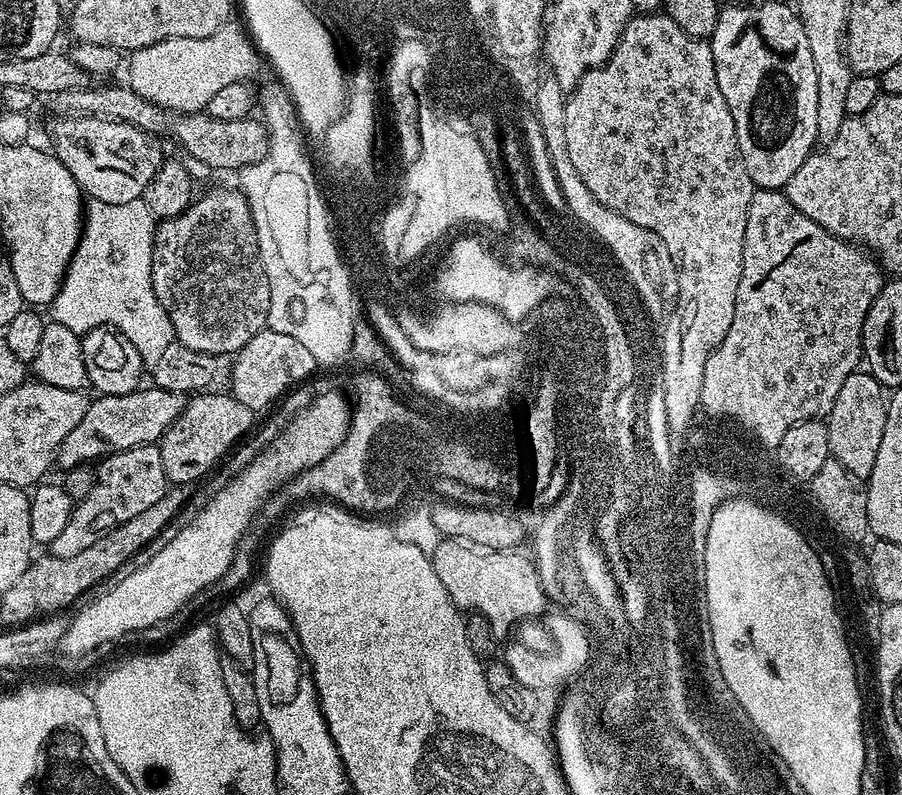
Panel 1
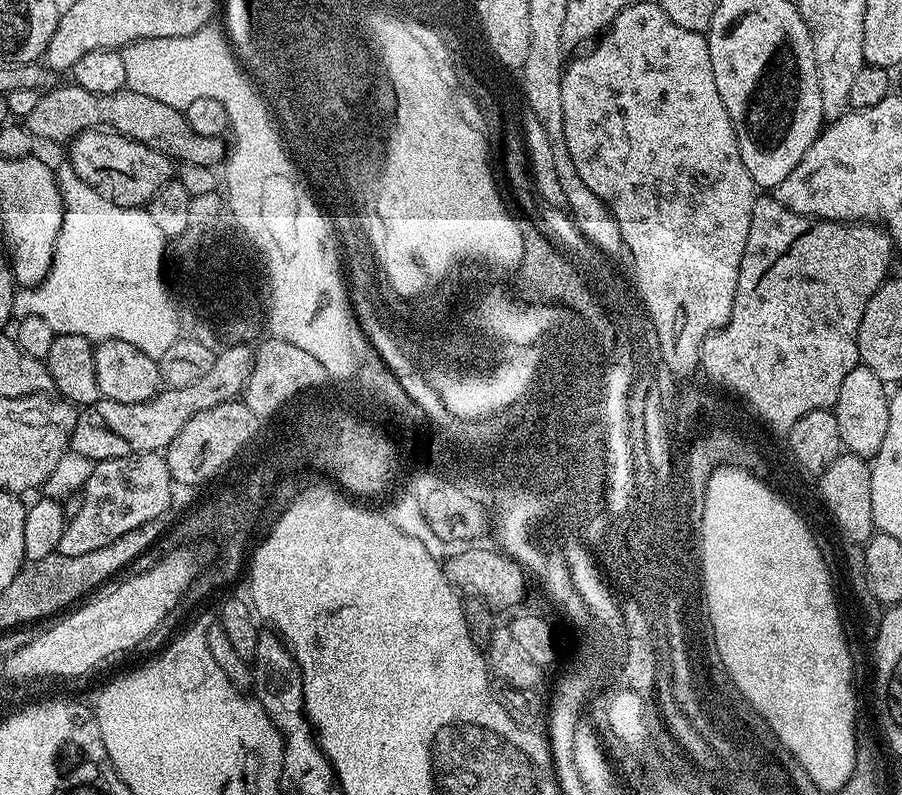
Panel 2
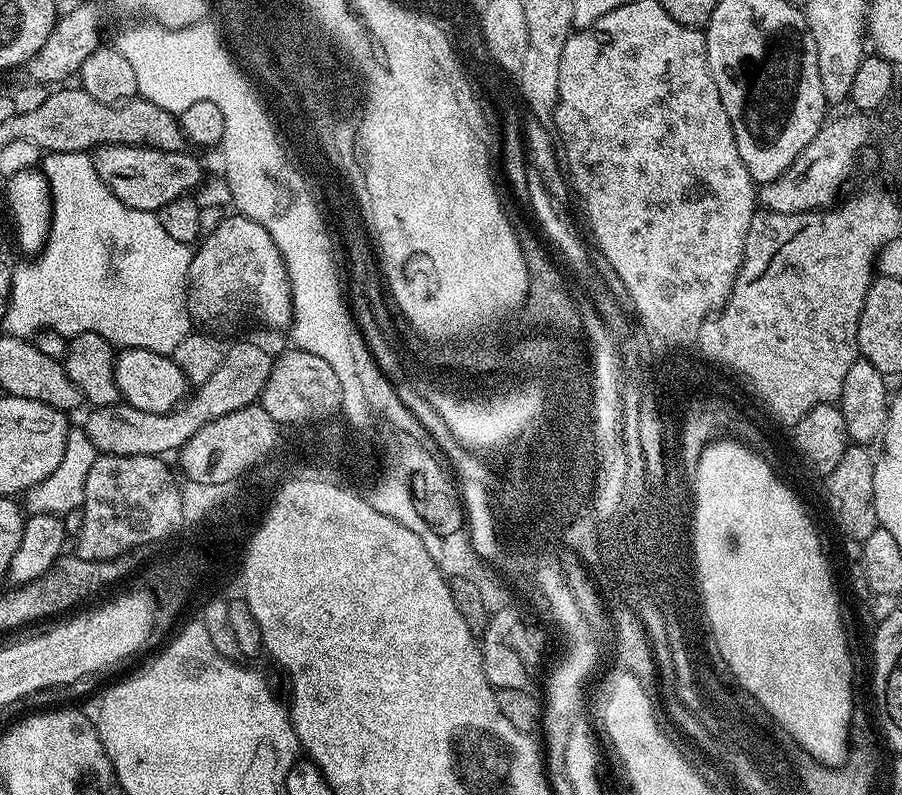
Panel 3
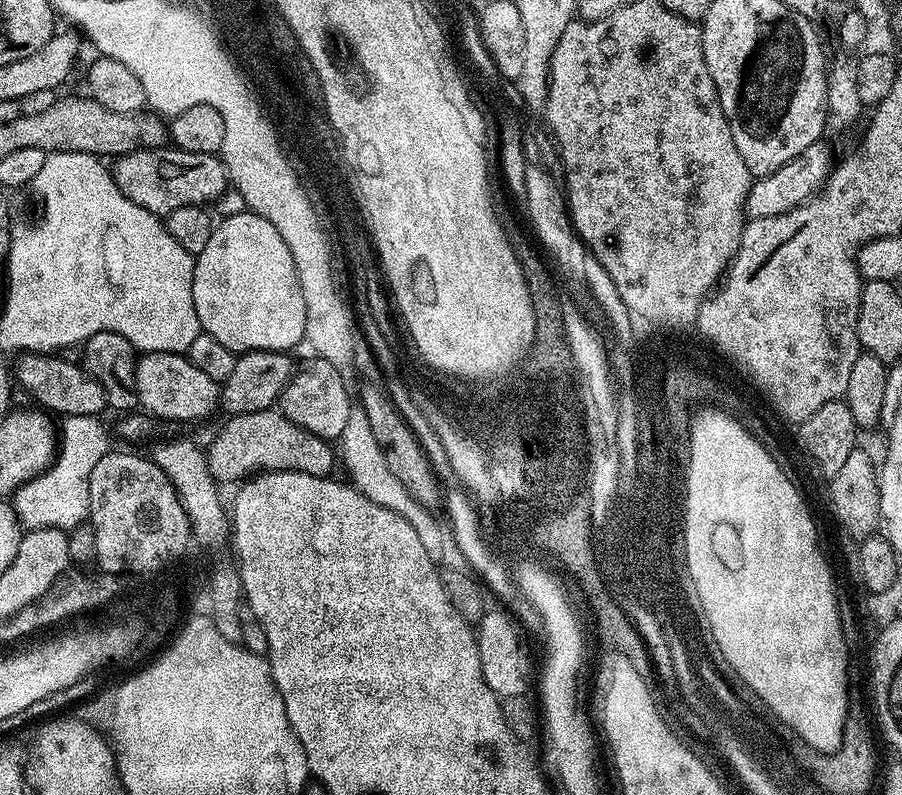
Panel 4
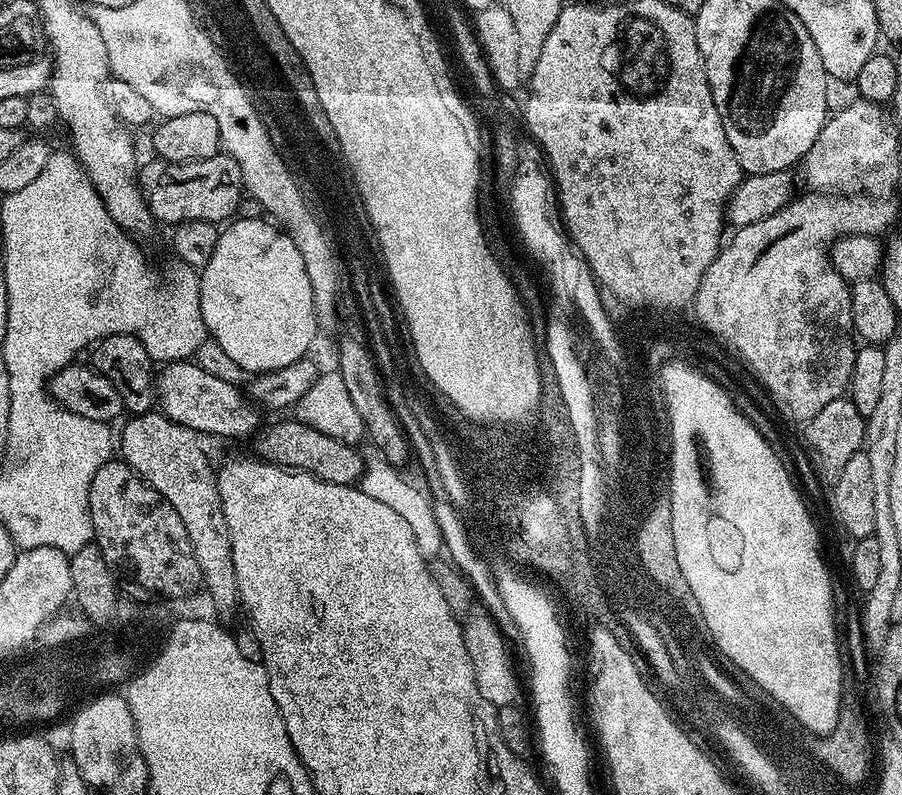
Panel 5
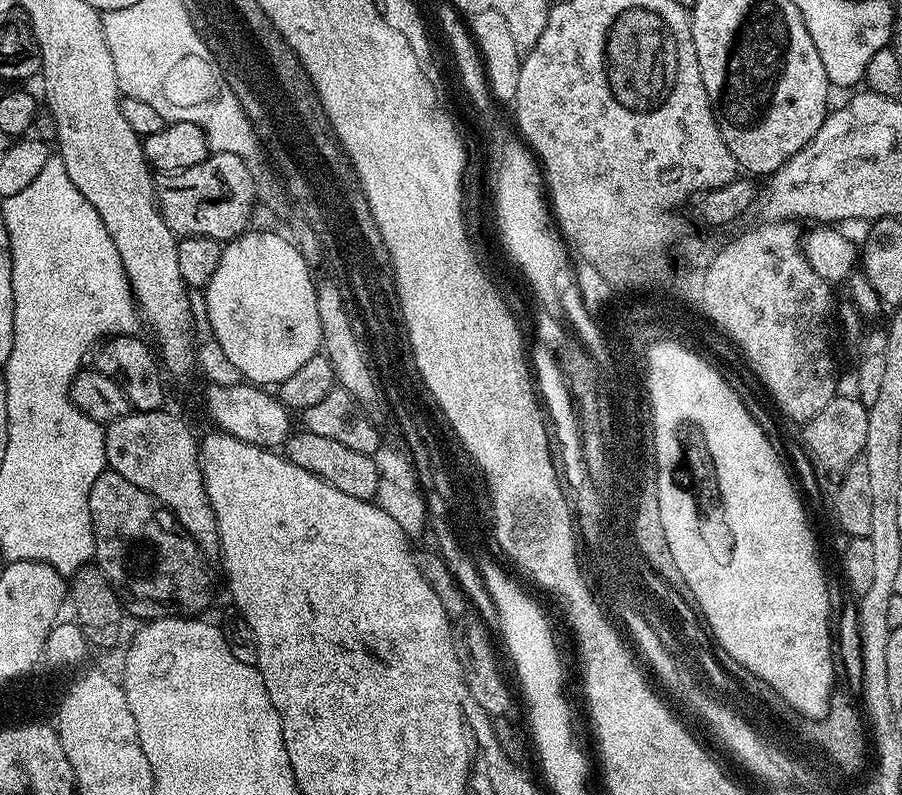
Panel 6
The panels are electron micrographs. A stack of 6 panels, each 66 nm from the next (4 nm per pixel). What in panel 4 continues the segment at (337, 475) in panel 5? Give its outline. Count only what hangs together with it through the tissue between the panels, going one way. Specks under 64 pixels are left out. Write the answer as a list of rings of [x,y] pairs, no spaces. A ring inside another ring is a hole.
[[[263,408],[261,412],[242,412],[228,418],[221,426],[220,433],[209,442],[208,448],[206,444],[206,459],[208,472],[217,482],[240,482],[261,472],[301,472],[311,476],[328,476],[331,473],[332,460],[334,464],[334,448],[327,439],[298,427],[294,422],[287,420],[280,411]]]

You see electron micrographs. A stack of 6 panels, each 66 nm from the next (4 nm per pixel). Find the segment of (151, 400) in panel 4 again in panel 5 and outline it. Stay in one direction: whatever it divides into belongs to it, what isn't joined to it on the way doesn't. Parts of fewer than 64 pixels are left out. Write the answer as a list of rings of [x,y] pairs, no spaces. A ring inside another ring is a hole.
[[[191,359],[174,360],[165,363],[161,368],[164,369],[161,372],[159,369],[154,380],[154,396],[158,401],[159,411],[174,422],[198,434],[209,432],[212,436],[251,437],[261,427],[261,409],[246,398],[237,385],[222,382],[222,378],[214,378],[214,374],[206,374],[206,370],[202,370],[202,366]]]

